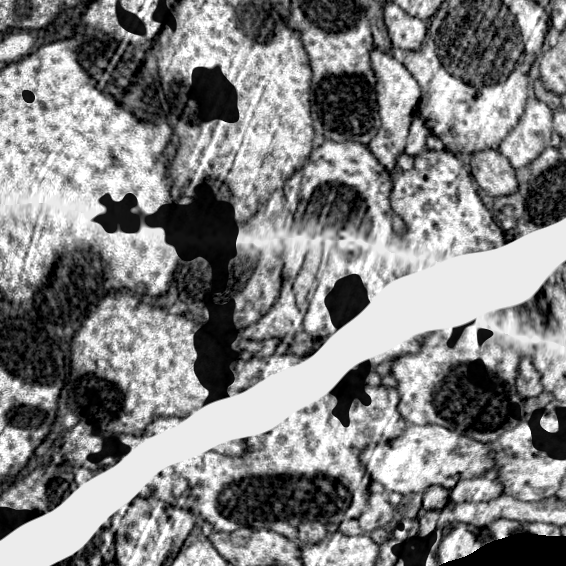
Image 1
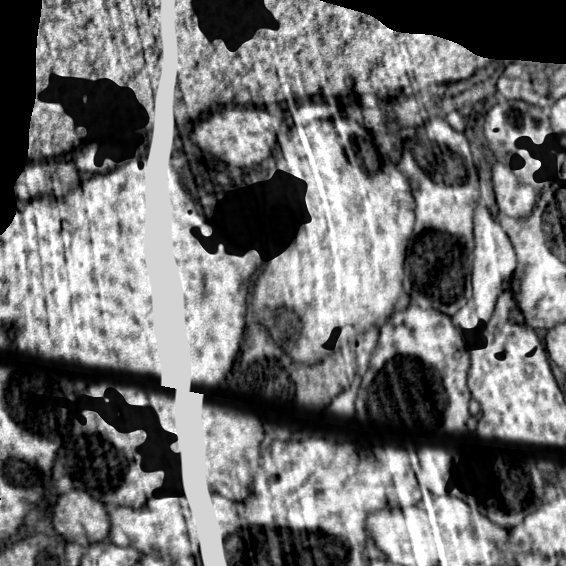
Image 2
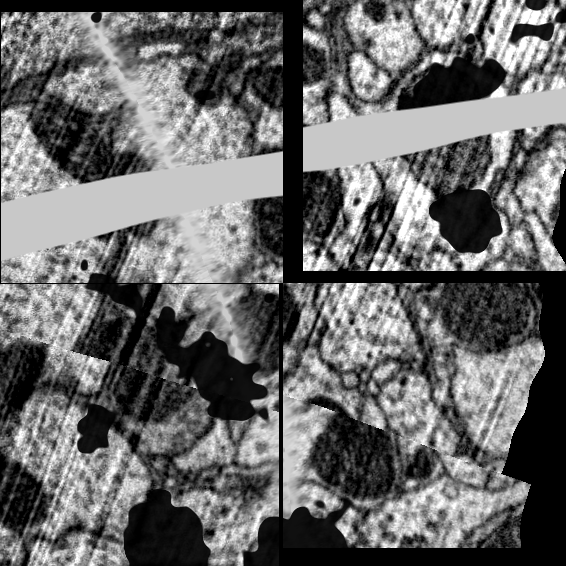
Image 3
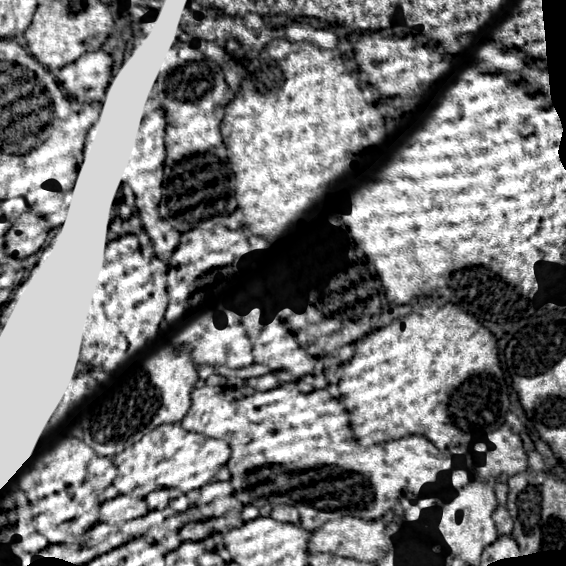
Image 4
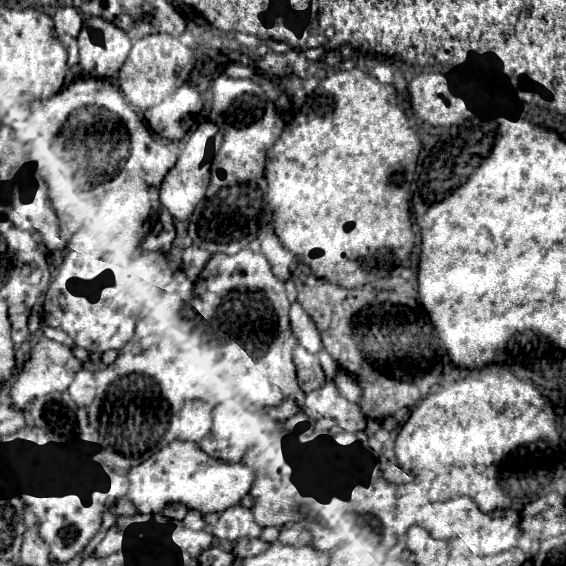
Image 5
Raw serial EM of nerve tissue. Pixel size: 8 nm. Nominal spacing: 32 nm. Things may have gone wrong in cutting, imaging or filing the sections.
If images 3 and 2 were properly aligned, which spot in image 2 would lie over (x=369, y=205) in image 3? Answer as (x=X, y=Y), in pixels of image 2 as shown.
(x=500, y=275)

